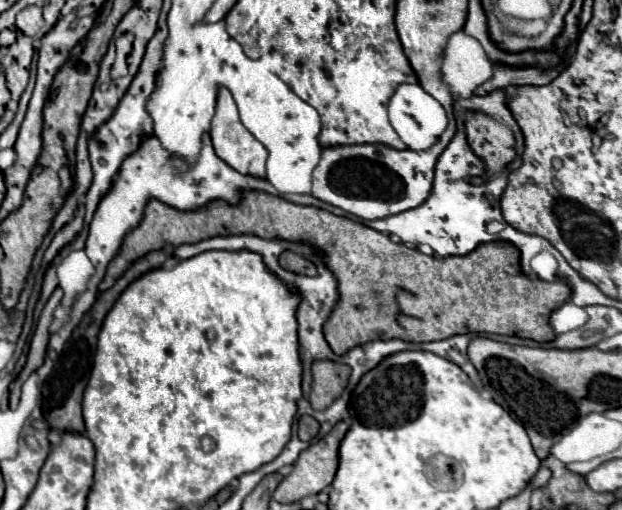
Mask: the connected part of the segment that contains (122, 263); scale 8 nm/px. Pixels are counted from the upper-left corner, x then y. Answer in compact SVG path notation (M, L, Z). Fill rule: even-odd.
M243 191L241 201L237 205L215 199L205 207L199 207L193 211L179 211L175 207L169 207L167 203L151 199L145 207L141 223L125 235L119 253L107 265L107 273L99 283L99 291L109 289L135 259L143 257L153 249L161 249L169 243L171 245L195 243L215 235L237 235L237 233L259 235L263 239L275 239L275 237L291 239L291 241L305 239L311 245L325 251L325 263L335 273L339 281L339 293L341 293L337 307L333 309L329 321L325 323L325 339L333 349L333 353L339 357L357 345L377 341L377 339L389 339L389 337L411 341L411 343L423 343L423 341L447 339L461 333L499 333L499 335L517 335L521 339L533 339L537 343L547 343L555 339L555 333L549 327L547 317L551 311L563 305L571 293L561 279L549 283L541 279L527 279L525 275L521 275L517 249L505 243L489 243L487 247L481 249L481 253L475 251L465 257L439 257L439 259L427 257L417 249L405 247L403 243L399 245L393 243L385 233L365 227L363 223L351 221L347 217L337 217L319 207L297 205L297 203L285 201L283 197L275 197L263 191Z

